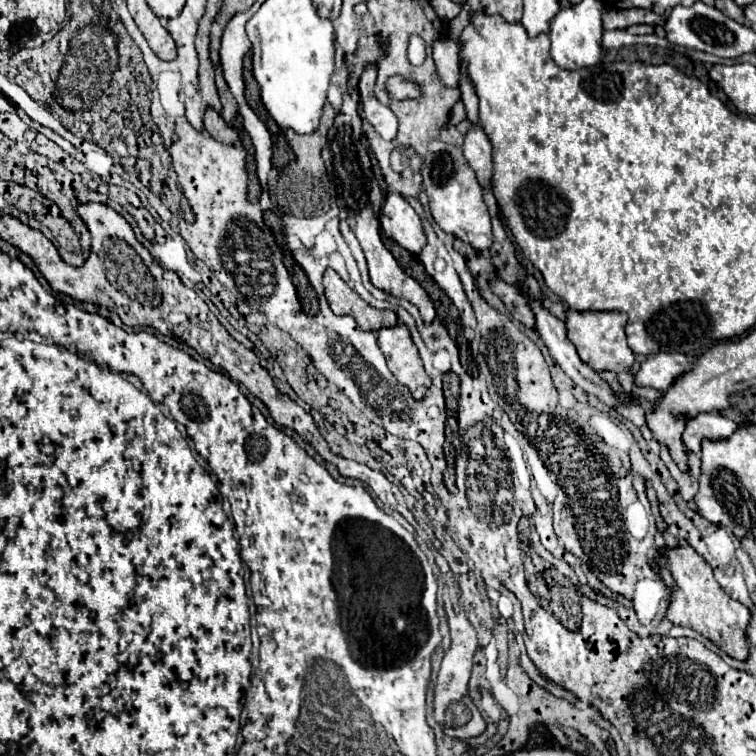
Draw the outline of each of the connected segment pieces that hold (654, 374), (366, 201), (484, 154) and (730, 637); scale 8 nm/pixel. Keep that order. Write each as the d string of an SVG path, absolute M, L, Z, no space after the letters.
M656 353L650 355L634 373L634 383L638 387L654 387L658 391L668 389L678 375L692 367L692 357L682 353Z
M350 89L344 91L344 105L340 109L340 113L334 119L332 129L328 131L328 143L322 149L322 157L328 169L328 177L334 181L336 185L336 193L338 193L338 201L340 207L348 213L346 221L350 225L350 229L356 233L366 261L368 261L368 271L370 271L370 281L374 287L398 297L398 299L408 299L412 301L418 309L420 315L424 319L424 325L430 325L434 321L434 305L428 299L428 293L420 287L420 283L416 283L412 277L408 277L400 265L396 263L396 259L392 257L392 253L384 247L382 239L380 239L380 209L382 209L382 193L378 189L378 183L374 179L372 173L372 163L368 157L368 143L362 135L362 123L360 123L360 115L356 111L356 103L350 97Z
M474 123L470 131L466 133L464 141L464 157L468 165L474 169L478 181L482 187L490 187L492 177L492 145L488 141L488 135L484 133L480 123Z
M676 547L676 549L662 549L668 563L660 569L660 577L664 583L672 587L672 601L668 607L668 619L674 625L690 627L710 639L722 653L730 655L732 659L746 661L748 659L748 641L746 641L746 627L750 623L750 611L732 599L714 579L712 567L690 547Z

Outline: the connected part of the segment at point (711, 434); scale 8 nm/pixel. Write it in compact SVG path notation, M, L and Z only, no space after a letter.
M702 413L686 423L682 439L686 449L700 457L700 441L704 441L704 437L708 437L710 441L722 441L736 433L738 427L740 427L738 423L726 419L720 413Z

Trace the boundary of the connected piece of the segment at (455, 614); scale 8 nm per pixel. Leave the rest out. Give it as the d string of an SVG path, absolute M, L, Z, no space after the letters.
M436 553L434 559L436 559L438 569L442 571L444 585L446 585L444 587L444 609L448 613L448 625L450 625L450 637L452 637L452 647L442 659L438 681L436 681L436 687L434 687L434 719L448 737L470 739L470 737L482 735L484 729L486 729L486 721L482 719L480 711L476 709L476 705L472 703L472 699L468 695L468 679L470 679L472 657L474 657L474 651L478 647L478 639L476 639L474 627L468 623L464 609L458 607L458 597L460 597L458 595L458 583L454 581L454 575L452 575L448 563L444 561L444 557L440 553Z

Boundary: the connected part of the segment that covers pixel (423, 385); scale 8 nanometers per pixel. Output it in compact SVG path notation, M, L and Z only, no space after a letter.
M396 325L380 329L378 345L386 355L388 369L394 373L398 383L406 385L416 401L424 397L430 389L430 377L424 373L422 359L416 351L416 345L406 329L406 325Z

